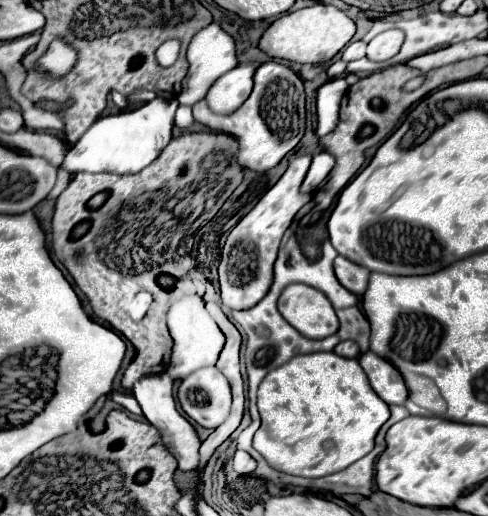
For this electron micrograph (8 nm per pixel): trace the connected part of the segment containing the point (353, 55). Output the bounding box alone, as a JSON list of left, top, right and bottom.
[342,40,366,62]

